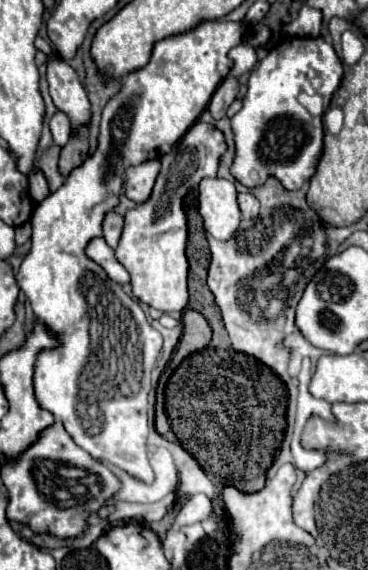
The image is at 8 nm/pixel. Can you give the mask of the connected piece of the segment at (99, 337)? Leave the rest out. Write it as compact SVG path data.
M203 22L197 28L165 38L155 44L151 60L145 68L135 70L123 78L121 90L103 108L99 146L79 168L75 168L65 184L47 196L33 212L33 246L17 272L17 284L31 302L35 320L41 322L55 338L55 348L45 348L37 354L33 388L35 398L43 410L49 410L61 422L77 446L89 452L95 460L115 464L129 476L151 484L155 474L147 458L147 396L151 390L151 370L163 346L163 338L145 318L139 302L123 292L119 284L109 280L105 270L85 254L89 240L101 236L105 212L119 202L119 190L129 166L151 158L161 158L175 148L187 128L195 124L207 108L217 86L229 76L233 60L227 56L231 48L239 46L245 34L243 22Z

